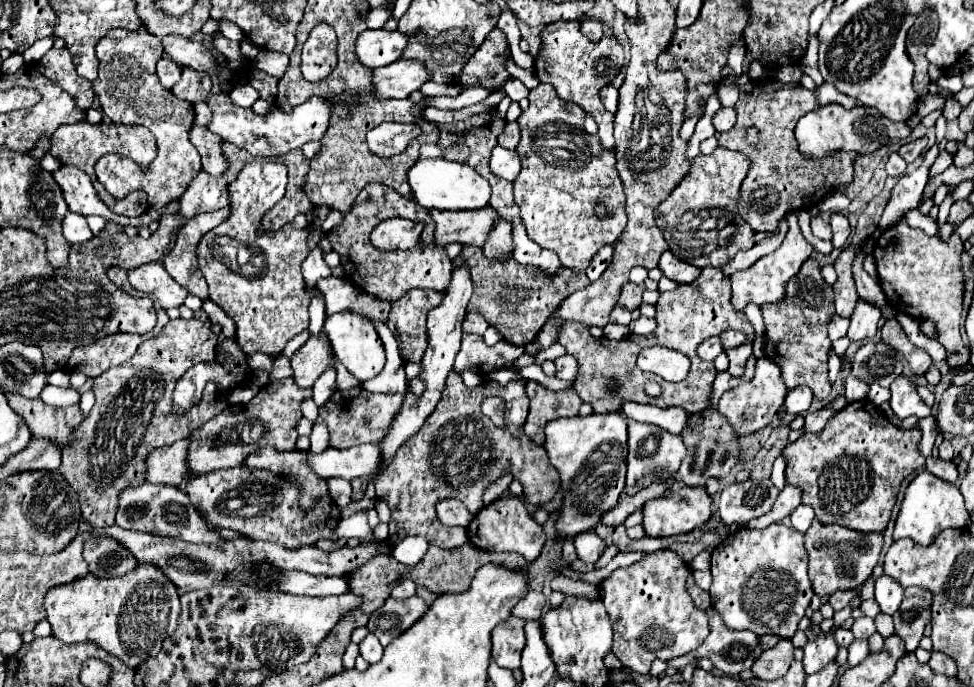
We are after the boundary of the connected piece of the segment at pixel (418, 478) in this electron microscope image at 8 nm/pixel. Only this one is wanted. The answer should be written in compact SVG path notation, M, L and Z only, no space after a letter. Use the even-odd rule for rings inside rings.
M449 372L443 398L435 412L425 420L423 428L399 448L395 460L373 482L377 498L385 500L393 512L387 538L389 548L395 548L411 534L429 536L429 544L439 548L459 548L469 540L466 529L443 526L437 518L435 504L445 498L457 498L469 506L471 512L479 512L483 490L507 472L523 484L525 502L533 506L547 504L557 494L561 480L547 460L545 448L537 446L523 434L527 412L529 398L525 394L524 379L509 382L507 386L487 382L477 388L467 388L459 372ZM487 396L499 396L505 400L505 426L499 428L481 414L481 402Z

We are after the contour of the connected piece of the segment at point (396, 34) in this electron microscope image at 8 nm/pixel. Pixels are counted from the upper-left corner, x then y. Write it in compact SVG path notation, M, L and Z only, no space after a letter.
M365 30L357 44L355 52L367 68L379 68L387 66L401 58L403 48L407 46L407 34L399 30Z

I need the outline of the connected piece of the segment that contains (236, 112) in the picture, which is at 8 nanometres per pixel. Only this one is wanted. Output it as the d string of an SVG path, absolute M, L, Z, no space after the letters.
M225 92L209 96L207 104L213 110L213 120L209 124L209 130L213 130L225 142L245 148L251 156L265 156L265 158L287 154L293 148L301 148L309 140L321 140L329 126L329 112L331 112L331 104L317 96L309 98L301 106L293 108L293 112L289 112L289 114L285 114L285 112L281 112L281 108L273 106L273 110L267 116L259 116L251 108L241 108L241 106L233 104L229 94L225 94Z

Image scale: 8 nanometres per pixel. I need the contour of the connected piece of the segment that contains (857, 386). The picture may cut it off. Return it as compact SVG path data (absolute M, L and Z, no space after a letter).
M851 374L847 376L847 380L845 380L845 396L847 396L849 402L867 398L867 392L869 392L869 384L867 382L863 382L863 380L859 380L859 378L851 376Z

